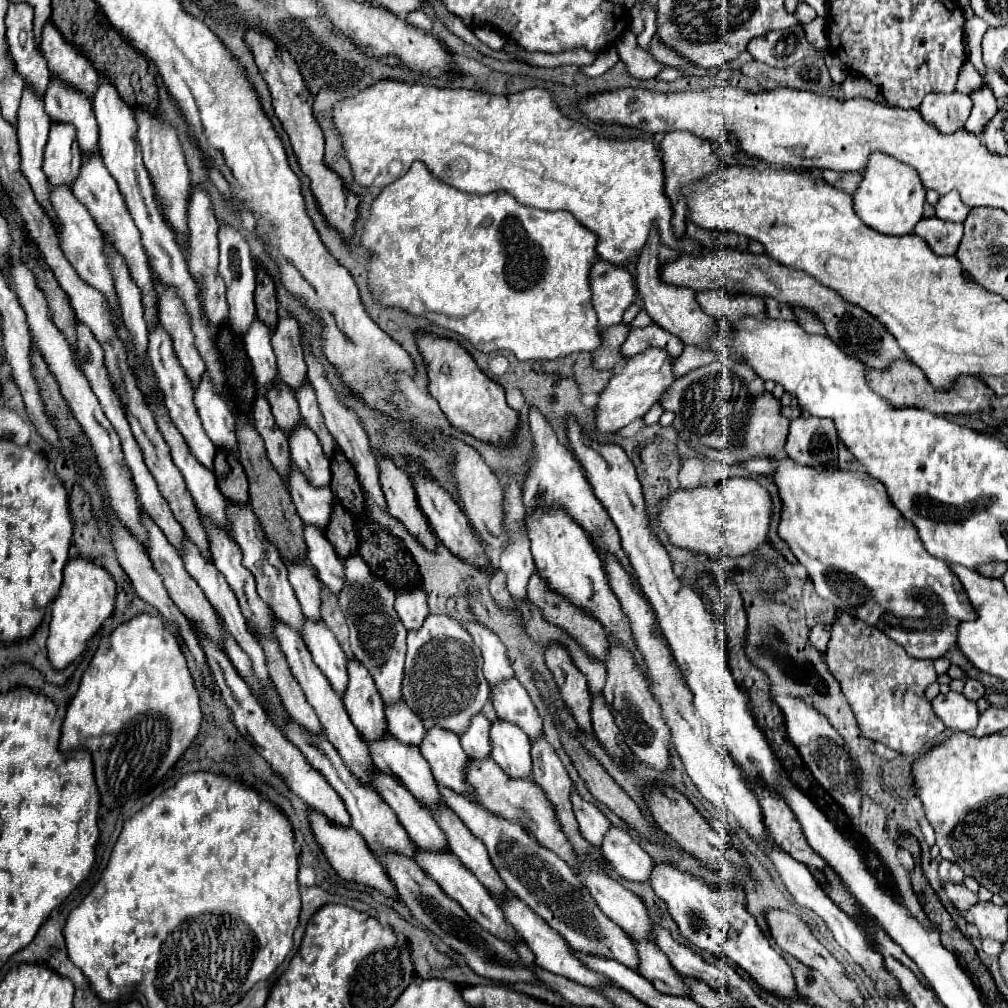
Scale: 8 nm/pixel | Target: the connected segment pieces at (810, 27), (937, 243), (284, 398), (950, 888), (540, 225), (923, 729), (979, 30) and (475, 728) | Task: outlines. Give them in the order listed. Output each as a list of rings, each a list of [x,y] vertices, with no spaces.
[[[816,17],[814,21],[810,21],[808,25],[804,25],[804,33],[806,33],[806,41],[820,53],[828,53],[828,35],[826,35],[826,19]]]
[[[930,217],[918,221],[914,233],[922,237],[936,255],[954,255],[962,239],[962,223]]]
[[[276,383],[272,389],[266,391],[266,399],[272,405],[272,415],[276,419],[276,425],[284,433],[292,433],[292,429],[296,429],[302,423],[300,409],[296,405],[296,395],[292,389],[288,389],[288,385]]]
[[[946,881],[946,883],[944,883],[944,891],[946,891],[948,899],[954,903],[954,907],[956,907],[958,911],[962,911],[962,913],[964,913],[964,911],[968,911],[968,909],[978,901],[976,893],[968,891],[962,883]]]
[[[414,161],[410,171],[384,187],[380,195],[374,199],[370,207],[370,219],[364,223],[364,233],[360,237],[360,245],[370,251],[370,263],[368,263],[368,287],[372,291],[372,299],[382,307],[400,307],[406,313],[414,317],[426,317],[430,323],[456,331],[462,337],[466,337],[478,351],[482,353],[498,353],[498,351],[510,351],[520,361],[528,359],[558,359],[566,355],[574,355],[578,351],[594,351],[600,345],[600,329],[596,323],[596,313],[590,303],[590,285],[588,285],[588,273],[592,267],[592,261],[596,257],[596,243],[598,237],[588,231],[584,225],[580,225],[572,213],[568,211],[544,211],[520,205],[510,193],[496,191],[488,195],[476,195],[476,193],[464,193],[458,191],[440,179],[436,179],[432,173],[428,173],[426,165],[420,161]]]
[[[840,611],[832,623],[828,649],[824,651],[828,671],[836,677],[856,715],[860,731],[904,755],[918,753],[946,727],[934,715],[924,689],[936,681],[934,661],[908,657],[896,641],[884,637],[880,629]]]
[[[974,17],[964,25],[964,41],[966,41],[966,49],[968,49],[968,59],[972,61],[972,65],[978,69],[978,73],[984,73],[984,65],[982,65],[982,49],[980,49],[980,41],[982,41],[982,33],[988,29],[988,25],[980,19]]]
[[[476,715],[466,729],[464,735],[460,735],[460,743],[470,759],[488,759],[492,751],[490,743],[490,721],[484,715]]]

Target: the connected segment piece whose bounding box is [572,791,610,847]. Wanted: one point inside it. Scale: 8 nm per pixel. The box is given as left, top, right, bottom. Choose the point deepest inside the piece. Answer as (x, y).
(593, 825)

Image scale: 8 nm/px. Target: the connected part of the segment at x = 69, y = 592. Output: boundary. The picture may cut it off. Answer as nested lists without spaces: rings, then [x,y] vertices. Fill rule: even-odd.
[[[82,557],[72,559],[64,567],[64,581],[52,605],[52,623],[48,637],[48,661],[56,671],[66,669],[86,647],[86,641],[112,615],[116,599],[116,583],[104,567]]]

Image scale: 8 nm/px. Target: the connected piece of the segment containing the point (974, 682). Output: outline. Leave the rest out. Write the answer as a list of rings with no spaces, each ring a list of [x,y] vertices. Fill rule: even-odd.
[[[968,677],[968,679],[966,679],[966,685],[964,685],[964,695],[966,695],[970,701],[978,701],[980,697],[984,697],[984,685],[982,685],[978,679]]]

